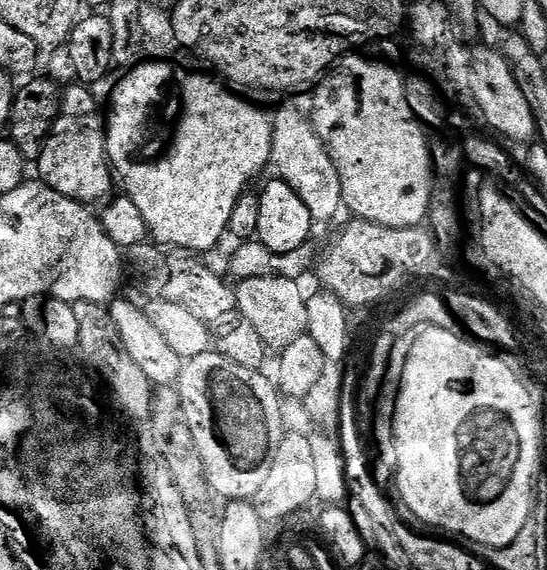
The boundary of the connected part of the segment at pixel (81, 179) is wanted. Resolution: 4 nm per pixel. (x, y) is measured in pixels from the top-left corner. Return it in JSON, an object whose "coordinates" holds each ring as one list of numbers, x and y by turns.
{"coordinates":[[73,86,63,94,60,115,36,162,37,176,43,184,66,195,66,199,74,199,79,205,96,207,99,201,107,202,113,196,114,174,105,147,106,119,102,109,100,113,98,103,91,94,93,92,85,86]]}

